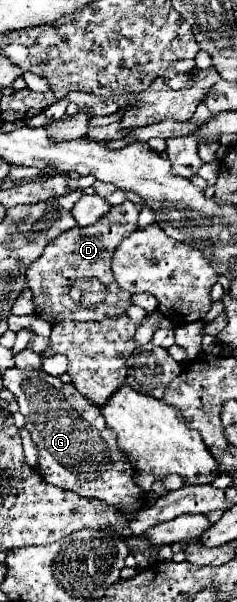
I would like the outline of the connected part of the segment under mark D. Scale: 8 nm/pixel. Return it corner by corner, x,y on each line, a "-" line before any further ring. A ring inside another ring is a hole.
123,202
119,206
113,206
107,216
103,216
97,224
85,226
85,228
71,228
65,234
57,236
47,244
43,254
27,268
27,286
33,292
33,304
39,316
47,314
51,322
61,320
103,320
109,316
125,314
125,310
131,304
131,294
119,290
113,274
111,274
111,258
115,248
123,238
127,238
133,230
137,230
137,218
139,210
133,202
-
77,278
97,278
107,286
107,298
93,308
81,308
75,302
71,302
69,288
71,282
77,282

